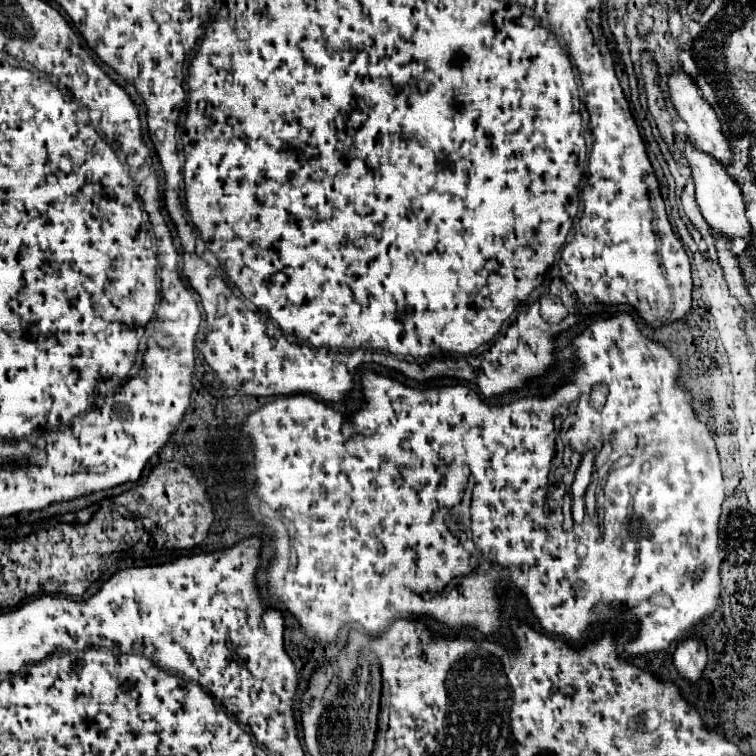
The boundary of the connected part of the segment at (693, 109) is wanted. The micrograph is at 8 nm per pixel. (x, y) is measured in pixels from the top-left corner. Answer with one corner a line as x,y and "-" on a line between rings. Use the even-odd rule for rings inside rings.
676,72
670,76
668,80
670,84
670,100
678,112
678,116
688,124
688,136
694,140
696,148
714,156
718,162
722,162
724,168
730,166
732,162
732,148
730,148
730,142
726,138
726,134
722,132
722,126
720,126
720,120
716,116
716,112
712,110
712,106
702,98
698,86
684,74
684,72

